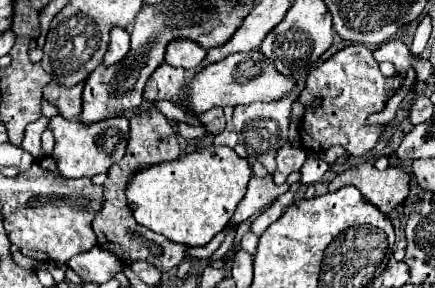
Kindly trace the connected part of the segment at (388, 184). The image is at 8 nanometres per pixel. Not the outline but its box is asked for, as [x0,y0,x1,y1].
[330,163,410,215]

